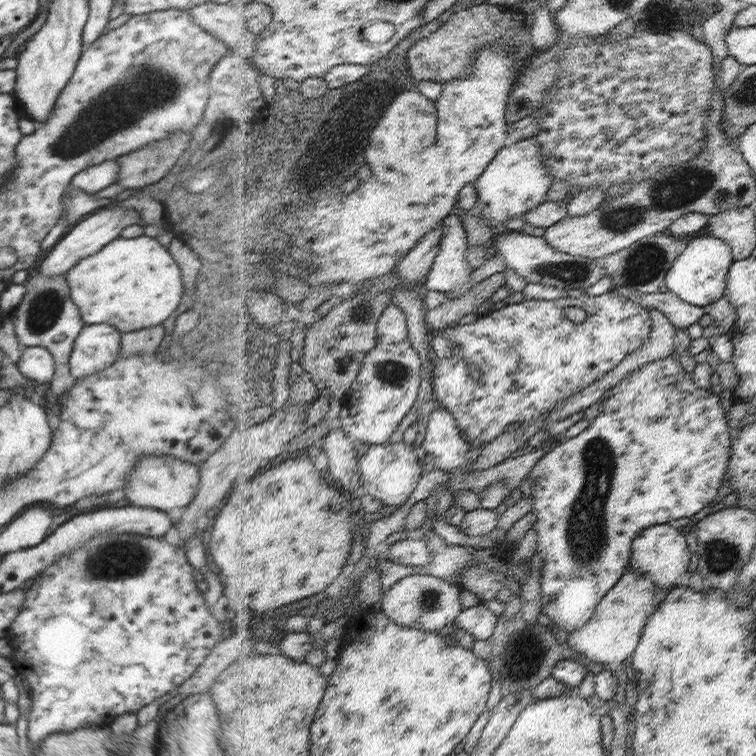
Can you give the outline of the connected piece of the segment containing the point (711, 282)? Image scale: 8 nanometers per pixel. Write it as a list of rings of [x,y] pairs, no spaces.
[[[713,236],[696,237],[683,244],[680,257],[668,274],[665,286],[680,299],[694,306],[706,306],[726,294],[734,252],[727,242]]]

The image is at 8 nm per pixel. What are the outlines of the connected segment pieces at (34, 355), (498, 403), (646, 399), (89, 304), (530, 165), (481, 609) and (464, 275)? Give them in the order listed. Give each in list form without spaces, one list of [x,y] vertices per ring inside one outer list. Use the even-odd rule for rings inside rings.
[[[42,346],[24,347],[16,365],[26,378],[40,384],[50,383],[56,372],[52,353]]]
[[[609,292],[602,296],[564,297],[554,300],[525,299],[508,304],[476,322],[451,326],[446,335],[454,341],[458,354],[446,360],[437,359],[435,367],[436,400],[452,411],[462,427],[464,436],[480,448],[501,437],[508,424],[520,421],[530,423],[555,410],[560,402],[566,402],[578,392],[595,384],[608,371],[616,369],[628,355],[640,350],[654,331],[651,310],[642,302]],[[580,306],[587,312],[587,319],[578,324],[568,318],[566,308]]]
[[[676,355],[652,361],[642,369],[626,376],[620,385],[610,389],[609,397],[605,400],[603,397],[601,399],[604,407],[602,414],[594,419],[592,425],[580,436],[571,438],[548,452],[533,470],[533,510],[538,515],[538,523],[536,524],[536,530],[538,530],[537,552],[542,553],[542,559],[544,559],[544,570],[542,570],[544,610],[549,617],[548,622],[552,623],[558,632],[569,634],[590,624],[604,597],[608,596],[608,593],[622,580],[627,570],[631,569],[635,541],[643,530],[654,525],[668,524],[672,520],[680,520],[686,516],[691,517],[705,506],[716,502],[716,495],[722,486],[722,480],[728,470],[732,456],[730,427],[726,417],[724,417],[724,408],[722,408],[717,395],[710,389],[700,388],[694,382],[694,378],[690,374],[686,374],[680,361],[676,359]]]
[[[146,235],[116,238],[100,252],[76,262],[64,276],[82,321],[86,325],[108,322],[121,333],[162,325],[184,294],[178,264],[156,238]]]
[[[534,135],[504,147],[476,183],[480,195],[478,205],[482,207],[482,215],[490,219],[492,227],[498,224],[506,226],[504,222],[509,218],[524,217],[532,208],[548,201],[547,196],[554,186],[554,175],[550,173],[550,165],[546,165],[544,145],[540,145],[538,137]]]
[[[479,604],[464,609],[464,612],[458,617],[457,624],[472,631],[478,640],[488,640],[494,636],[499,621],[500,616],[494,610]]]
[[[458,210],[448,217],[444,224],[444,238],[442,238],[442,249],[436,258],[433,270],[427,277],[424,285],[425,291],[436,290],[444,292],[450,299],[458,299],[465,296],[475,288],[473,277],[475,268],[469,262],[467,252],[469,251],[469,233],[467,232],[463,212]]]

